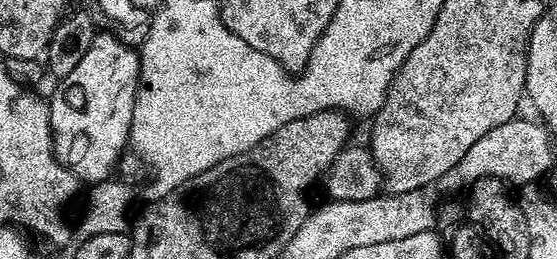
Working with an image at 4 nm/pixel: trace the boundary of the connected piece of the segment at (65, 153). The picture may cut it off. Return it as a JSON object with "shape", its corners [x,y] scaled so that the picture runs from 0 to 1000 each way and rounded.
{"shape":[[[196,120],[171,135],[169,174],[151,208],[151,228],[129,270],[129,286],[102,313],[104,344],[86,371],[90,409],[90,506],[97,525],[97,602],[142,699],[190,703],[206,676],[214,618],[233,552],[233,475],[248,344],[251,216],[235,174],[221,166]]]}

